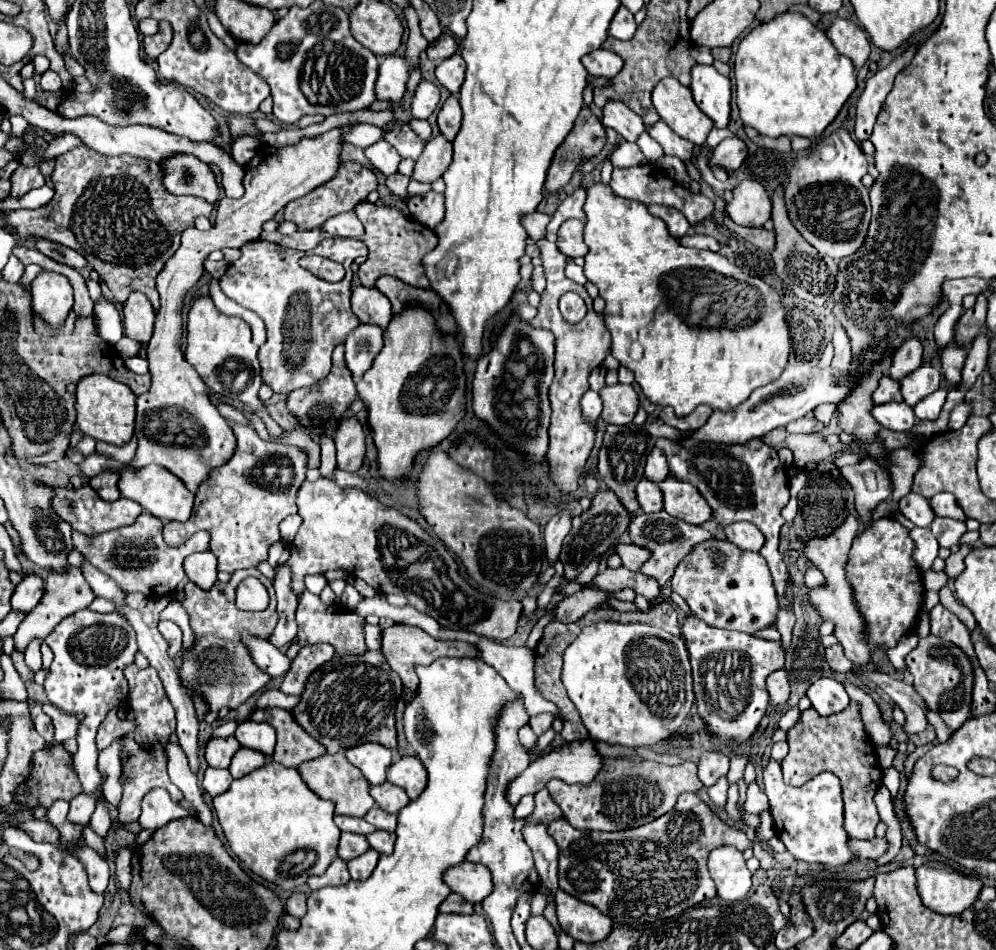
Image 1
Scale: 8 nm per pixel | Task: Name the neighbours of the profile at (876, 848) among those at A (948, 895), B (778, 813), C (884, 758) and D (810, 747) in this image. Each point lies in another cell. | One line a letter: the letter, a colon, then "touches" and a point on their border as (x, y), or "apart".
A: apart
B: touches (850, 850)
C: apart
D: touches (861, 839)

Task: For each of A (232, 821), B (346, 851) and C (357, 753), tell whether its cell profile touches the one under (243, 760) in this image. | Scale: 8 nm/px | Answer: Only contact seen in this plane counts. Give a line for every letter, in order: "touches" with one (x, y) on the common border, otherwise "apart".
A: touches (252, 770)
B: apart
C: apart

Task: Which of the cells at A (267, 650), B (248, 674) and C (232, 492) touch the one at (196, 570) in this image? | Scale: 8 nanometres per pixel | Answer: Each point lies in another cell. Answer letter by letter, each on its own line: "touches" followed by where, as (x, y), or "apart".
A: apart
B: touches (201, 587)
C: touches (216, 559)

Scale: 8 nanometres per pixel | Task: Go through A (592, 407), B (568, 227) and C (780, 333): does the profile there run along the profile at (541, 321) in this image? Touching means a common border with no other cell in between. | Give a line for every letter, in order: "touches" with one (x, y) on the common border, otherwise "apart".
A: touches (582, 412)
B: touches (560, 250)
C: touches (608, 332)

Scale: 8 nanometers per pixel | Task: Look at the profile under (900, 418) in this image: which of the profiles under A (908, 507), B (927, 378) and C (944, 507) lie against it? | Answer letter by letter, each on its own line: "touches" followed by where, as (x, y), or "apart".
A: apart
B: touches (907, 404)
C: apart

